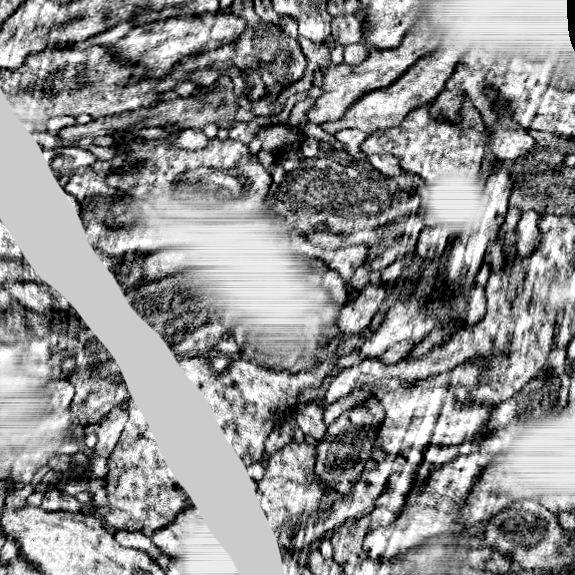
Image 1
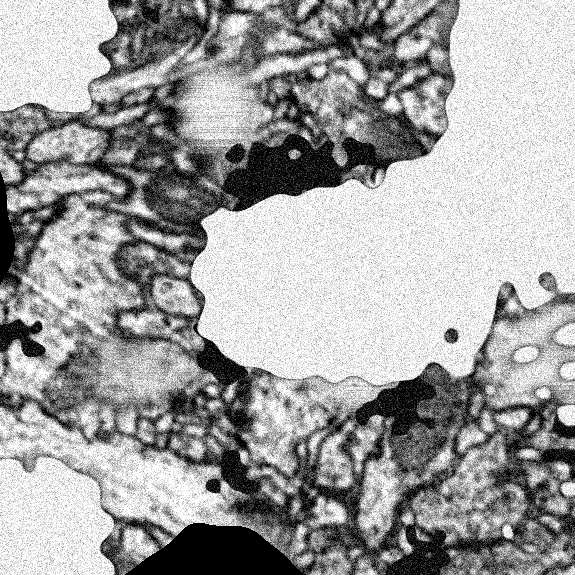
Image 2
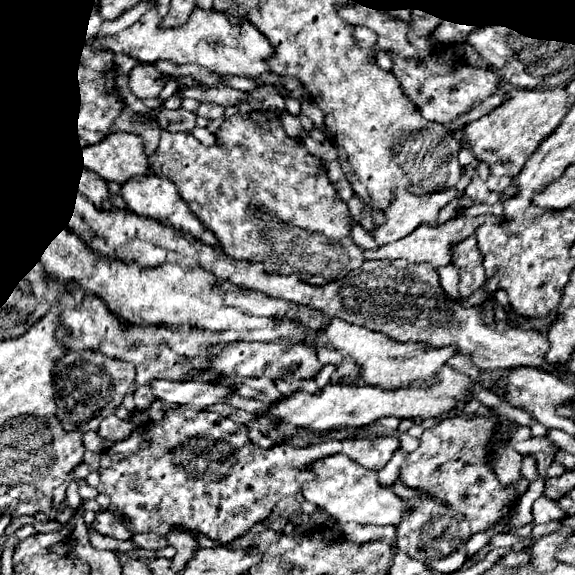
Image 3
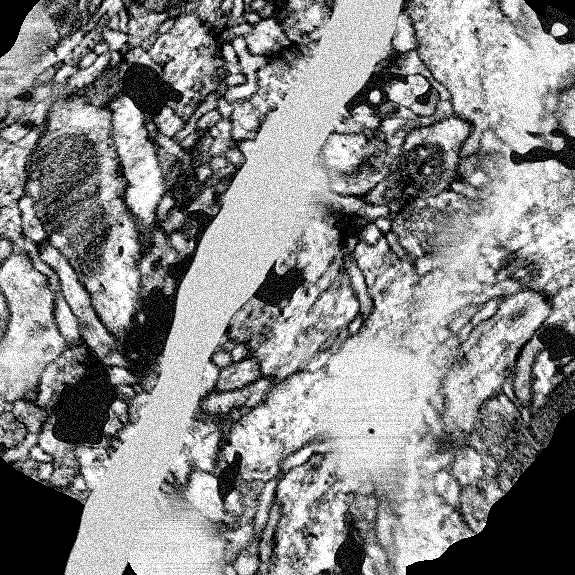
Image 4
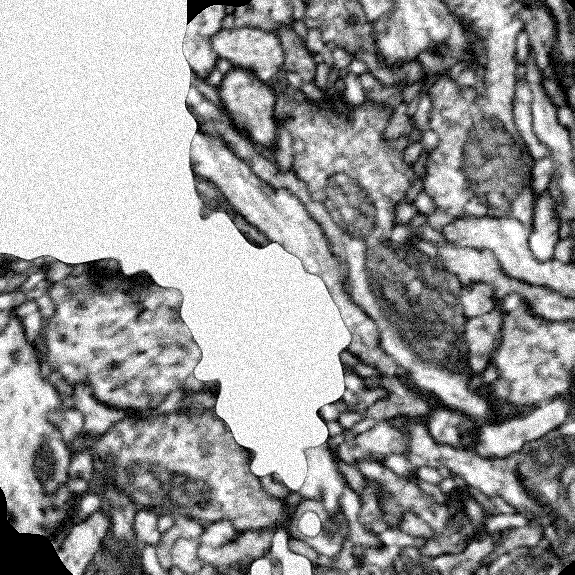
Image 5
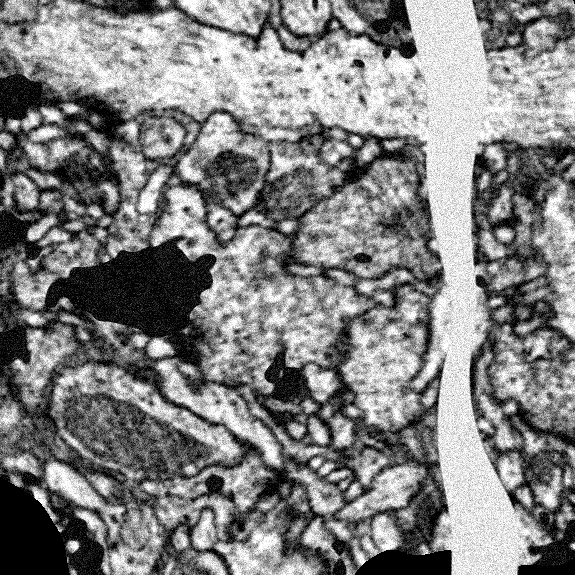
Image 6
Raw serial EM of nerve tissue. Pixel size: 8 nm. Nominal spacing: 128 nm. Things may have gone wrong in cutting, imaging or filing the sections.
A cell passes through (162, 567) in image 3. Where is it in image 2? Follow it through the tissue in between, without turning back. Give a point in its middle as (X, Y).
(324, 511)

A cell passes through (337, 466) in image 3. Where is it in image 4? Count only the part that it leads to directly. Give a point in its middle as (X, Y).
(32, 339)

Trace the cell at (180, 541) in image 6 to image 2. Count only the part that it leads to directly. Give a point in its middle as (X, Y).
(516, 420)

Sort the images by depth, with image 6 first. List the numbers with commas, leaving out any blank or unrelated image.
6, 4, 2, 1, 5, 3

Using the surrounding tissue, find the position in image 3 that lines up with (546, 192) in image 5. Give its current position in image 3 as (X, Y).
(460, 139)

